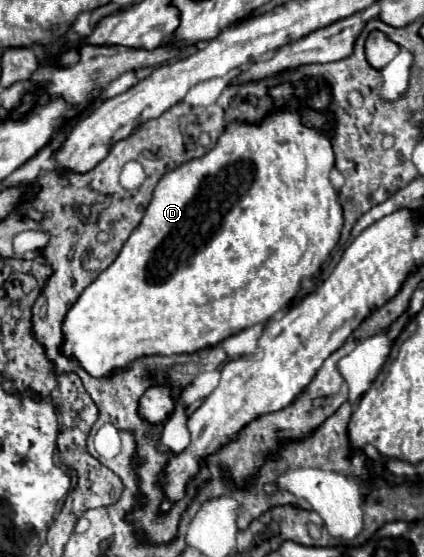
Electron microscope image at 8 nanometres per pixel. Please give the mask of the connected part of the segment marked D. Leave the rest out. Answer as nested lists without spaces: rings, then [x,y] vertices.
[[[276,85],[270,89],[272,99],[276,101],[276,113],[266,117],[260,125],[248,123],[232,123],[222,137],[218,139],[216,147],[208,151],[200,159],[192,159],[178,169],[166,173],[154,189],[154,197],[140,221],[140,225],[132,231],[124,247],[120,249],[116,261],[92,281],[82,295],[78,297],[76,305],[68,311],[64,319],[64,345],[62,353],[76,357],[80,365],[94,377],[106,377],[112,369],[124,369],[124,365],[132,363],[136,357],[142,355],[172,355],[172,353],[196,353],[206,347],[214,347],[222,343],[226,337],[236,335],[256,323],[264,323],[272,319],[278,311],[292,305],[296,295],[302,289],[302,279],[310,279],[320,265],[328,259],[330,251],[336,247],[342,231],[342,209],[338,203],[338,193],[330,185],[330,171],[334,167],[334,153],[328,137],[320,137],[316,129],[308,129],[300,123],[300,115],[296,113],[298,101],[292,93],[292,85]]]

